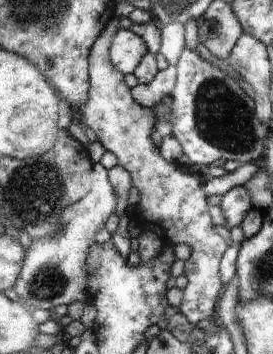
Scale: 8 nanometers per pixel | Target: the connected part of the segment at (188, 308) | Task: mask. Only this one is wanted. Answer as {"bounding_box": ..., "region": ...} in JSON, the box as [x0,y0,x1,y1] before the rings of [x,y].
{"bounding_box":[81,17,227,328],"region":[[[117,17],[111,19],[107,31],[103,31],[103,39],[94,43],[95,51],[91,51],[91,103],[85,101],[81,107],[83,127],[91,129],[106,151],[117,157],[117,165],[130,173],[132,186],[140,191],[141,215],[163,231],[163,241],[173,246],[187,245],[191,249],[191,265],[185,265],[188,282],[182,289],[182,300],[177,310],[189,321],[190,328],[199,319],[216,323],[218,319],[213,315],[213,307],[223,287],[219,259],[226,253],[227,245],[211,221],[207,197],[203,192],[203,179],[194,171],[183,171],[175,163],[167,163],[161,157],[160,149],[151,140],[151,133],[159,121],[156,113],[133,99],[129,86],[123,80],[124,74],[111,63],[109,48],[120,28],[119,20]]]}

